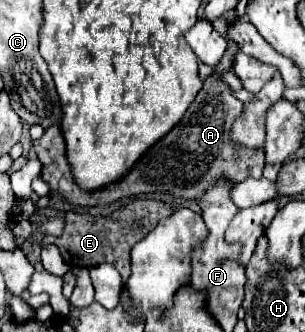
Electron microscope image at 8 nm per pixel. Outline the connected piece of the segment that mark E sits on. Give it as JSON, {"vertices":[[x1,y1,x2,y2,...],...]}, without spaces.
{"vertices":[[133,199,129,205,113,211,111,215,89,215,89,213,75,213,69,211,65,213,65,231,59,237,43,237,43,245,55,243,71,267,95,267,101,263,113,265,121,277,123,283,129,279,131,273,131,261,129,261,129,251,131,247,141,241,149,231,157,227,157,223,165,217,169,217,173,209,167,203,153,201,153,199]]}

